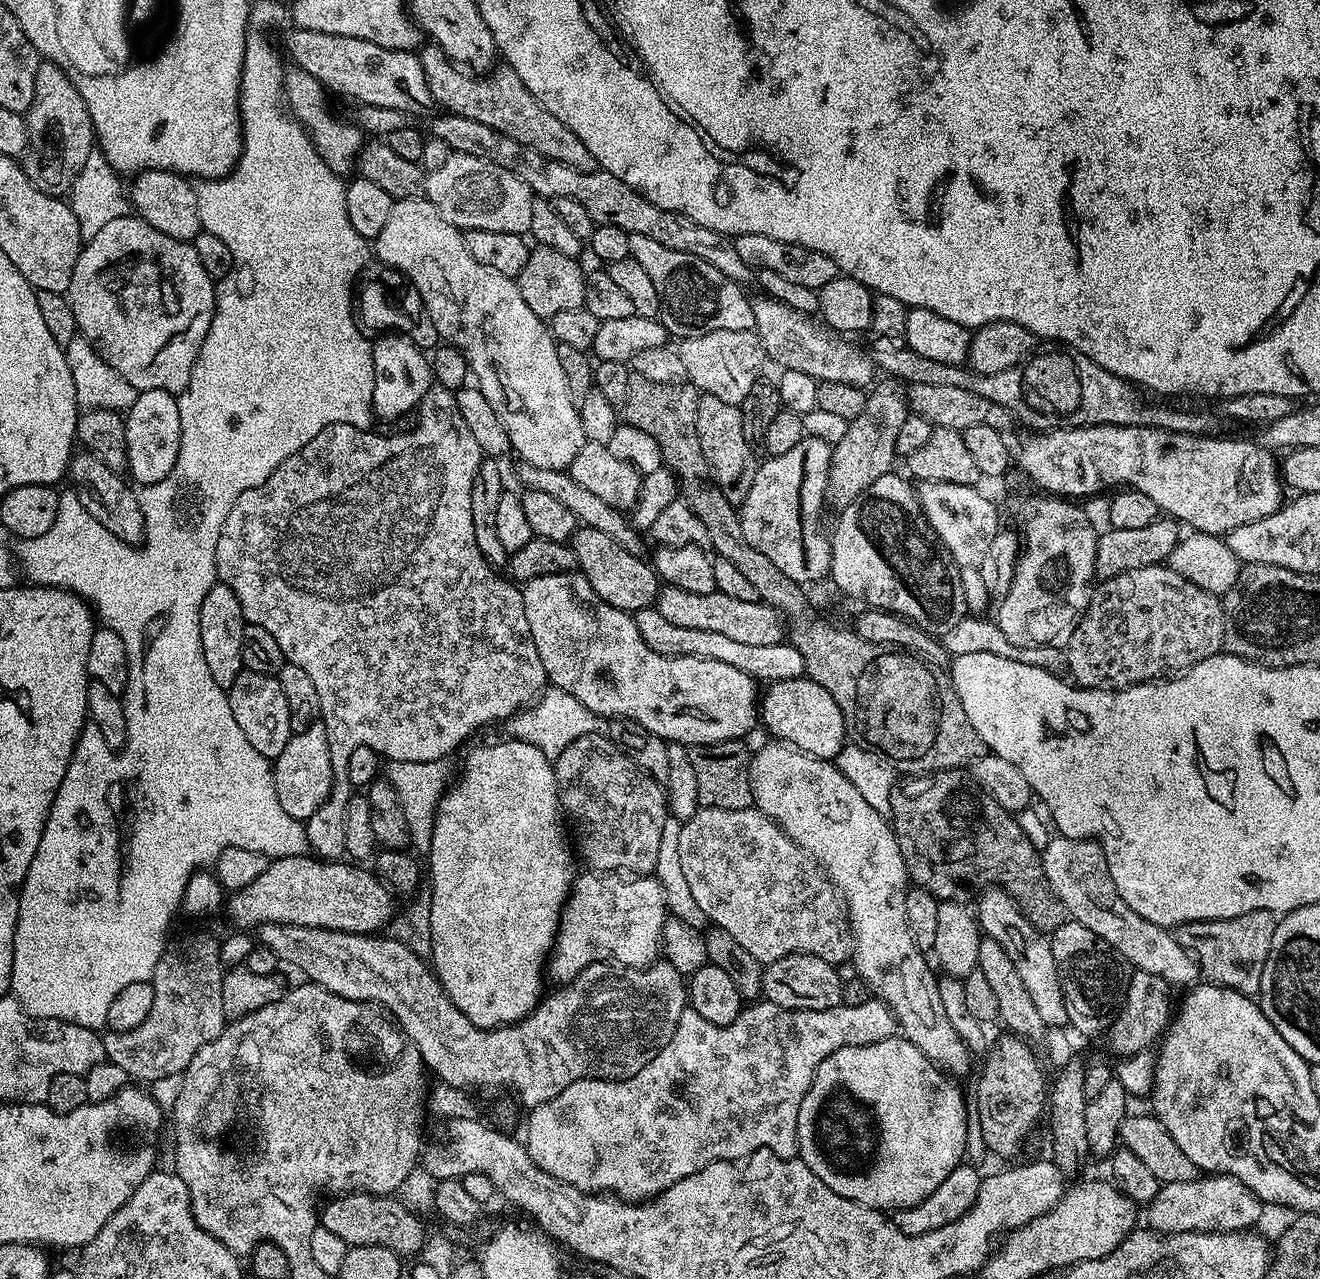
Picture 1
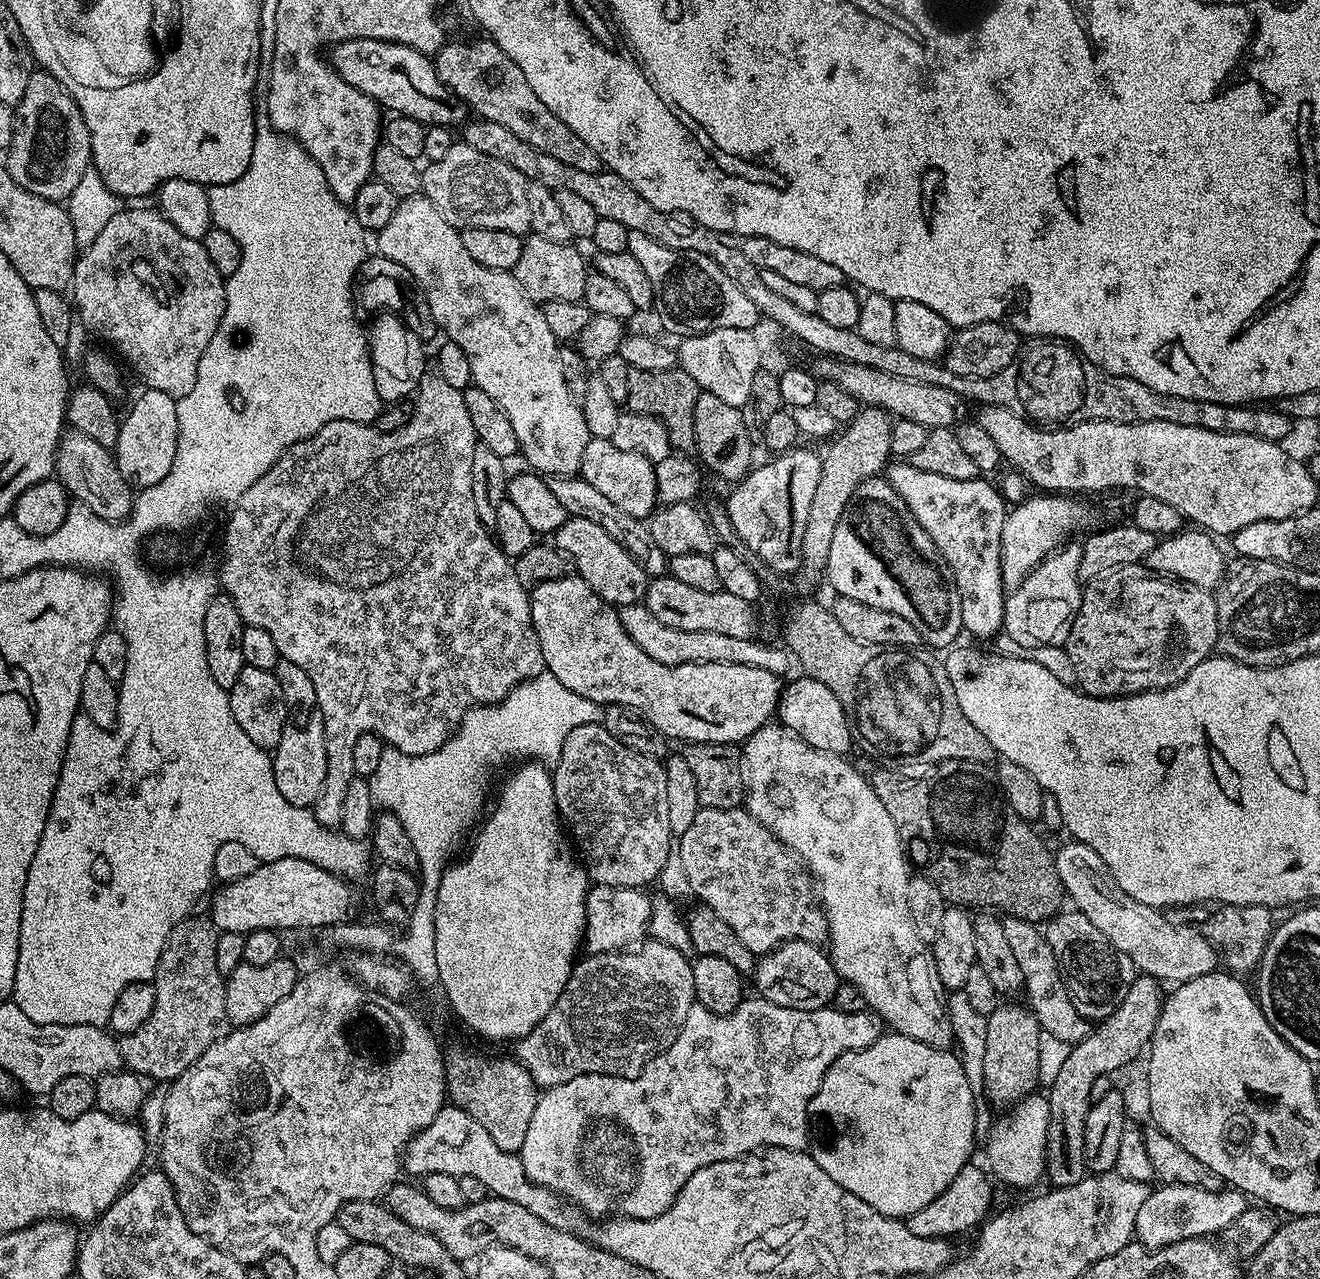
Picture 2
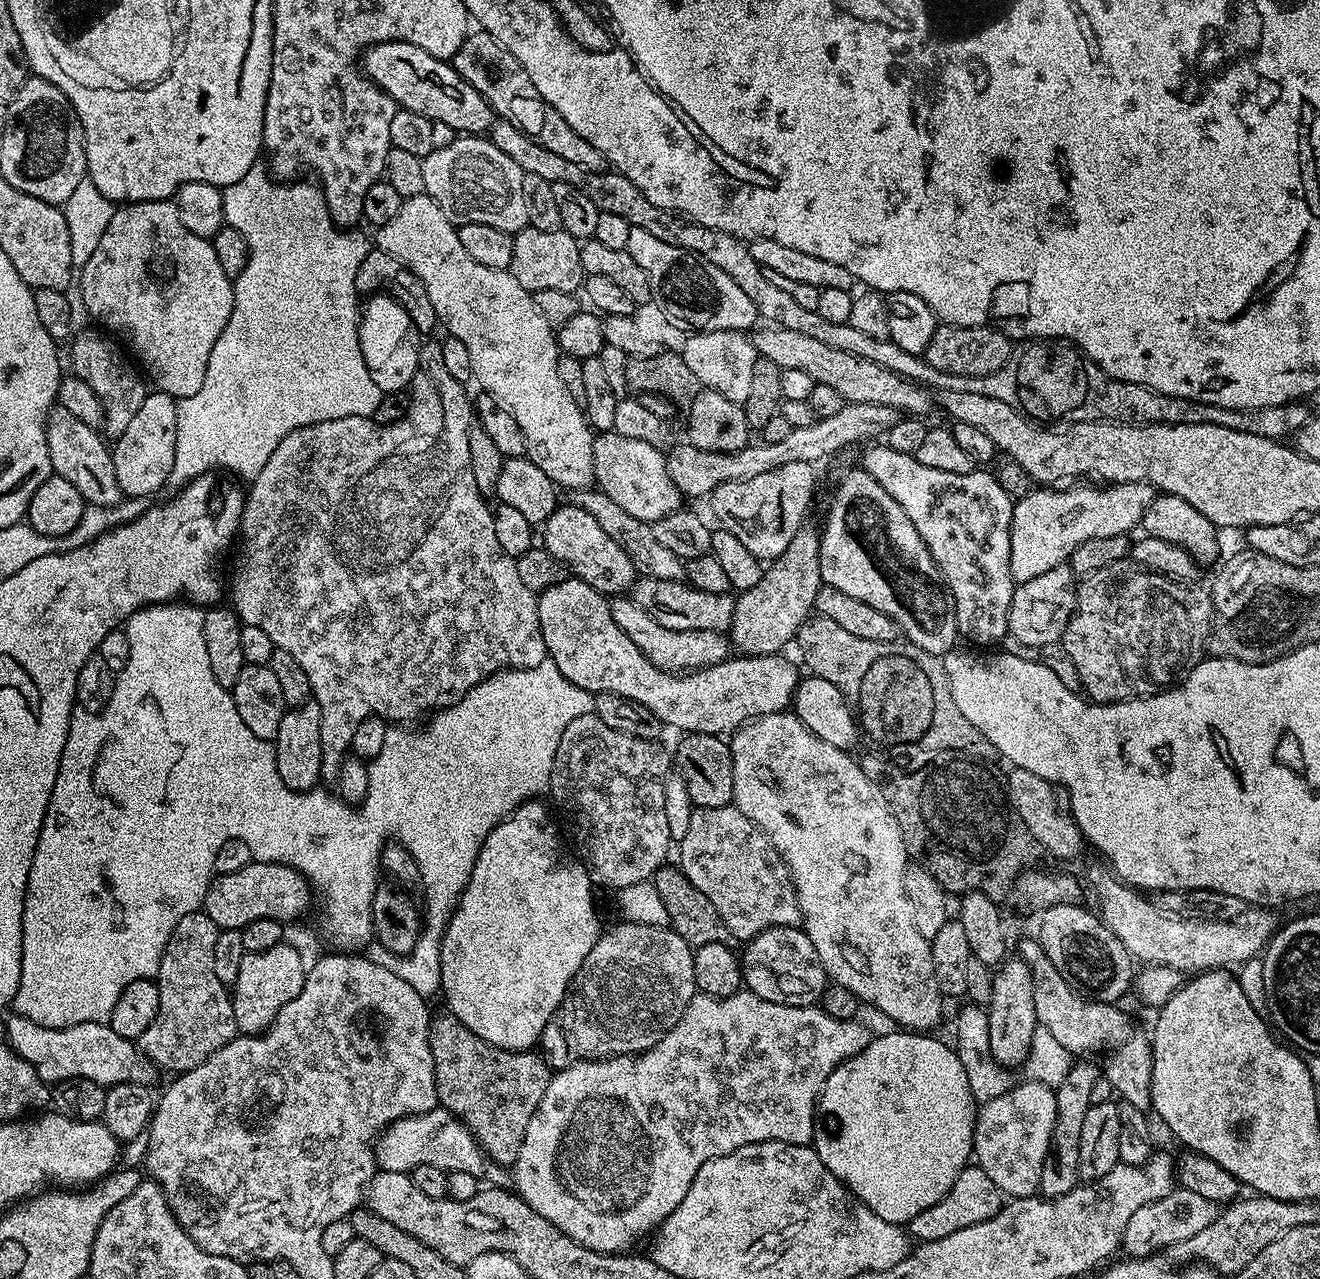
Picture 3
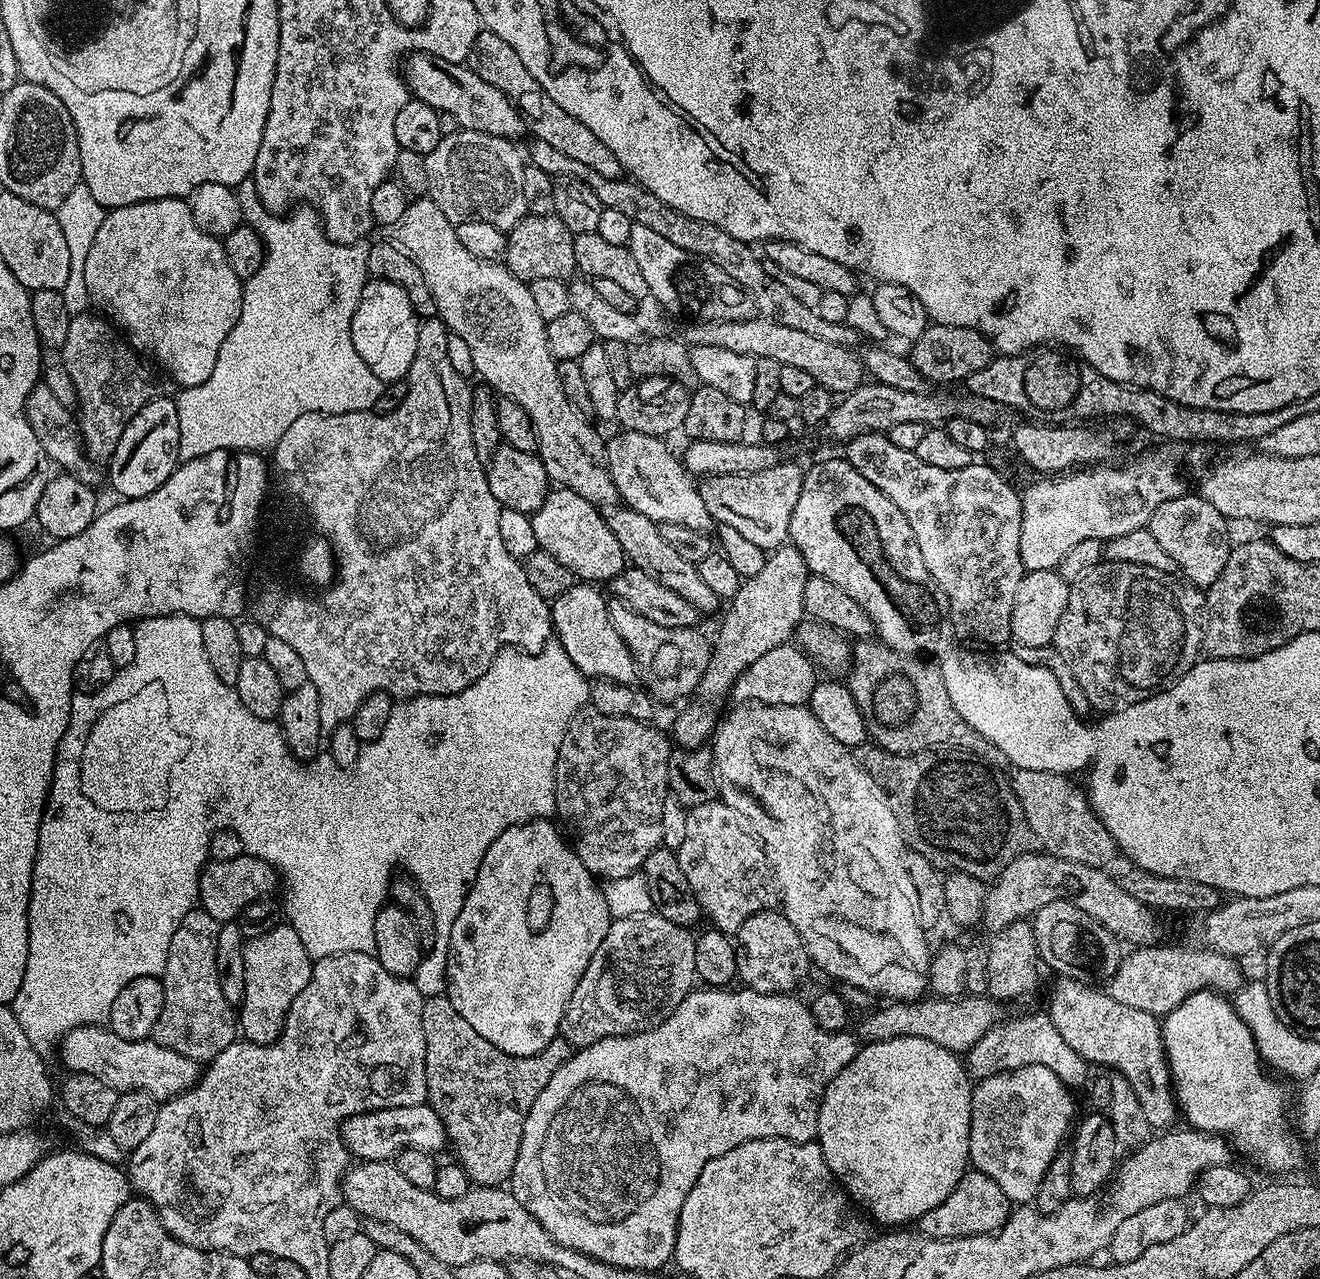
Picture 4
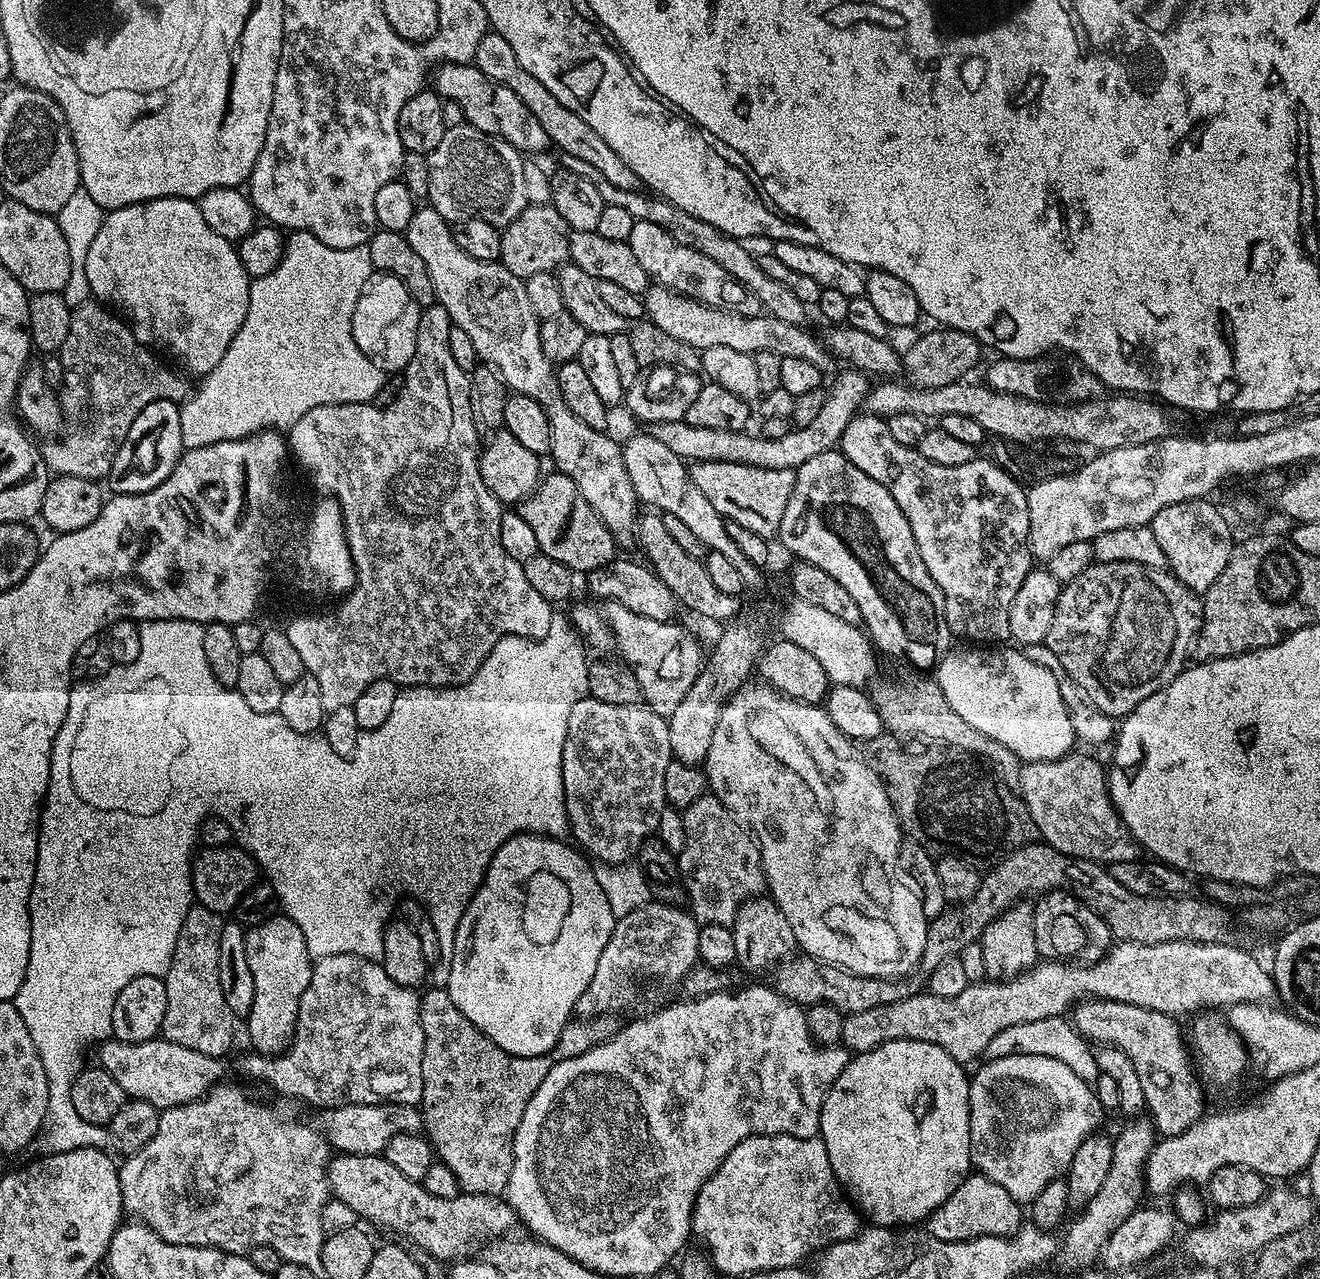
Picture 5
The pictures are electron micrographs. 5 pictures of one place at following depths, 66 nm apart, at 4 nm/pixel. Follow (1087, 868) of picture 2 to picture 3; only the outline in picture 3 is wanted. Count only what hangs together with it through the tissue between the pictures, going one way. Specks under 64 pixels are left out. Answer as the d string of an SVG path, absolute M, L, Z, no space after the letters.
M1107 867L1104 868L1092 868L1088 872L1088 884L1092 887L1092 894L1096 898L1095 911L1098 913L1100 921L1116 935L1118 942L1122 942L1122 946L1126 946L1128 955L1132 957L1133 961L1139 962L1141 965L1170 966L1182 974L1224 970L1232 966L1228 964L1245 963L1244 965L1247 965L1267 949L1269 940L1278 931L1276 916L1272 913L1275 911L1271 907L1252 906L1230 920L1197 918L1191 914L1168 912L1165 908L1158 907L1147 895L1141 894L1137 889L1125 884Z

